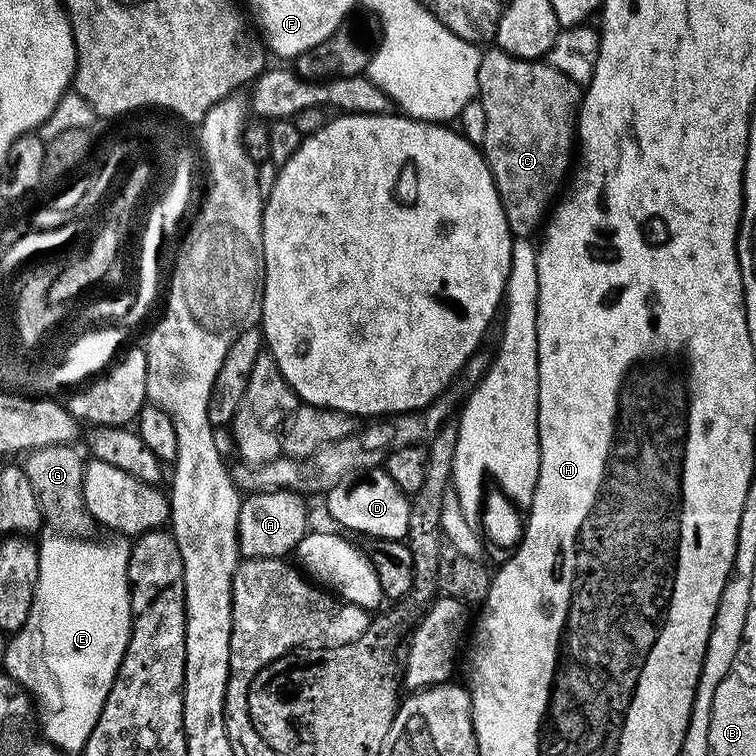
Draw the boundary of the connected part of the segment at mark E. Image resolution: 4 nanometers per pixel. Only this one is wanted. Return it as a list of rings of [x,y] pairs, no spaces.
[[[41,535],[41,540],[38,540],[38,586],[34,602],[30,606],[30,618],[26,618],[26,626],[22,626],[22,630],[9,639],[3,667],[31,695],[44,739],[59,748],[61,753],[79,754],[86,746],[86,738],[90,738],[90,730],[94,730],[98,722],[98,714],[102,714],[106,694],[110,694],[110,686],[118,674],[118,666],[122,666],[122,658],[130,642],[130,544],[124,538],[96,540],[97,538],[47,535]]]

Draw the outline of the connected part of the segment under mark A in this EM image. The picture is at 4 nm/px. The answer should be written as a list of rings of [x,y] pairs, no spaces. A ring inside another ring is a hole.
[[[254,492],[245,495],[238,510],[238,546],[241,557],[274,560],[295,553],[310,528],[304,500],[305,497],[298,492]]]

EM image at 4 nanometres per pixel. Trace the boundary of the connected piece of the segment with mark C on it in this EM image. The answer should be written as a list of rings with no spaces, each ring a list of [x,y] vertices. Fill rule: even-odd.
[[[495,46],[489,47],[487,51],[480,57],[477,76],[478,105],[484,111],[482,151],[513,237],[532,238],[545,223],[557,199],[556,191],[568,172],[568,163],[571,160],[573,163],[574,145],[578,140],[582,88],[566,78],[562,70],[543,59],[523,60]]]

